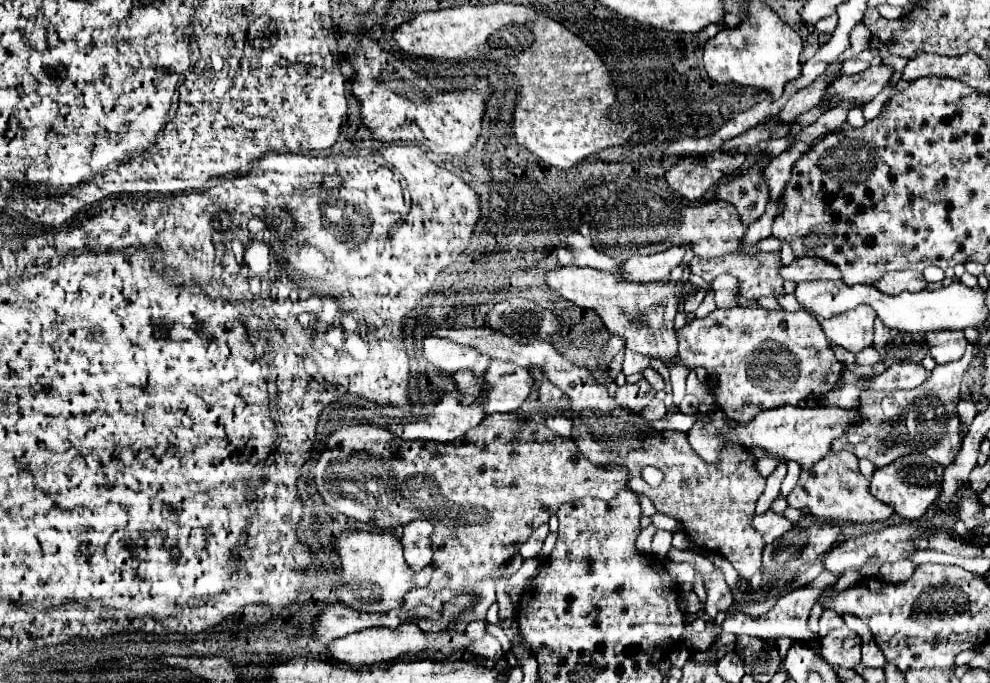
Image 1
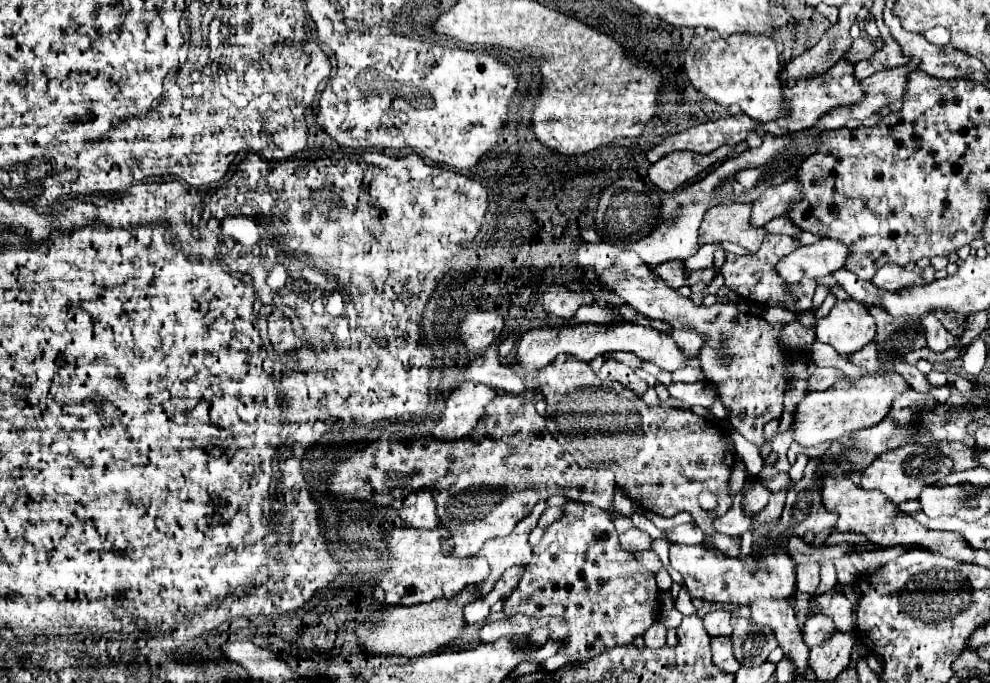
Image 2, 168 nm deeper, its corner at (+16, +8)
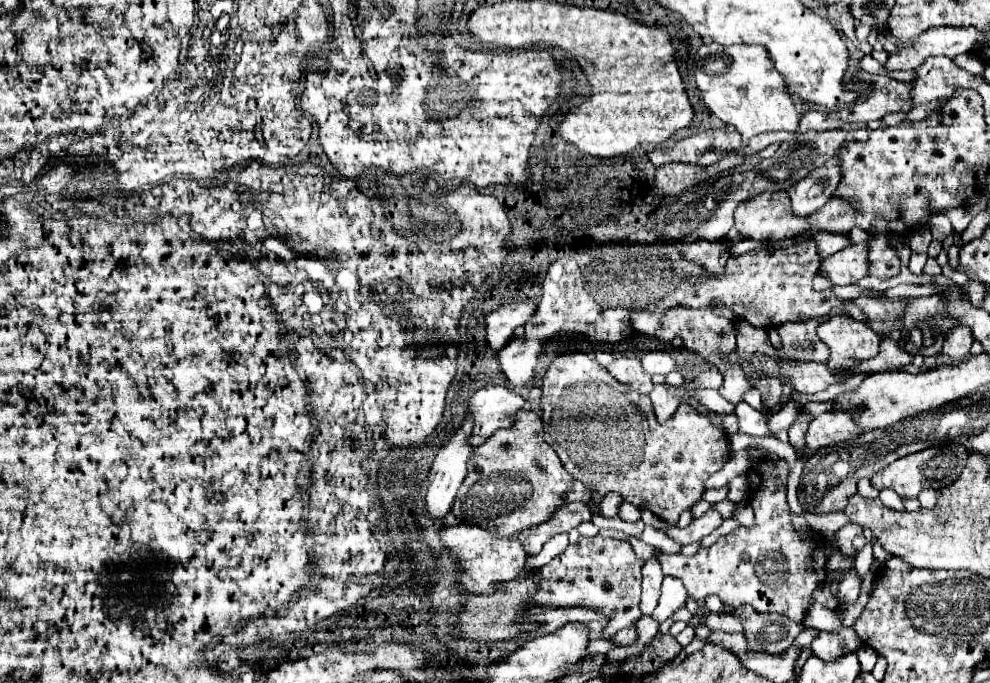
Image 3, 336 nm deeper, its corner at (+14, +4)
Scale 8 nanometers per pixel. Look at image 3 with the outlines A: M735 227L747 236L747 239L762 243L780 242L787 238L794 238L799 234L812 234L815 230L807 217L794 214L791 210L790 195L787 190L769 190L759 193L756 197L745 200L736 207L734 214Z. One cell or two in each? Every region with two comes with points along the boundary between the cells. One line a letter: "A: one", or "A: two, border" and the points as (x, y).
A: one

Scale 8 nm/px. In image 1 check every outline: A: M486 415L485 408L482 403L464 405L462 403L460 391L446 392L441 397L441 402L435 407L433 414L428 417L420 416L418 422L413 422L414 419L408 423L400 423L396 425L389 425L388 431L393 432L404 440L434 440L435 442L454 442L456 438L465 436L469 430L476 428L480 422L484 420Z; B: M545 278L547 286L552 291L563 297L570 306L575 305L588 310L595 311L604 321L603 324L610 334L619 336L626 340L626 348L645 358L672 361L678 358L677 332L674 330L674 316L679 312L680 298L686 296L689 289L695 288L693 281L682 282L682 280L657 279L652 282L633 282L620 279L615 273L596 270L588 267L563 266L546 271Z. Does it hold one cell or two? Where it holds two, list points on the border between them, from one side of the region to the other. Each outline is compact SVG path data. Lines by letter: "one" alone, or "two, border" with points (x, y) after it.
A: one
B: one

